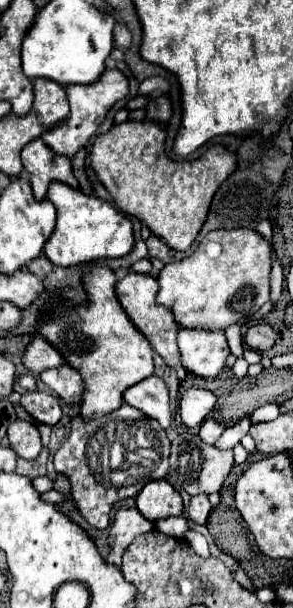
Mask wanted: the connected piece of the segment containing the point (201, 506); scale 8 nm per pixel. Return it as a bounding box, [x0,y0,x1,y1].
[187,495,211,525]

